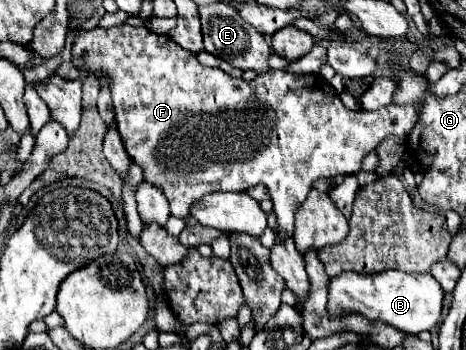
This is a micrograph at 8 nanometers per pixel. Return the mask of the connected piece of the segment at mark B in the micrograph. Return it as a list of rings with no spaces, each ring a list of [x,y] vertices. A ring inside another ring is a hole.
[[[384,270],[382,274],[358,274],[342,272],[330,278],[328,286],[328,314],[334,318],[344,318],[350,314],[360,314],[368,320],[380,320],[394,326],[406,334],[418,334],[422,330],[432,330],[440,322],[444,292],[432,274],[406,274],[400,270]]]

